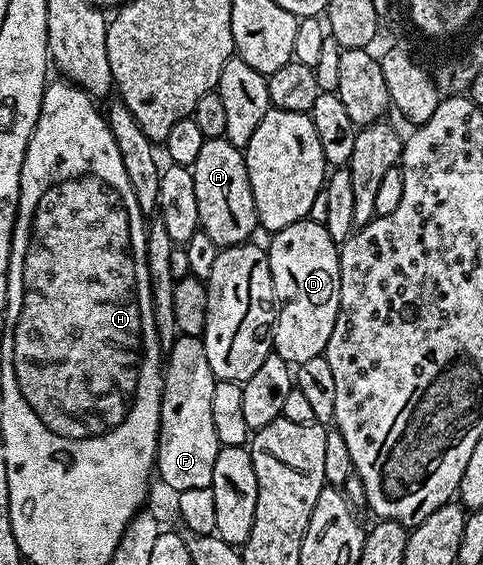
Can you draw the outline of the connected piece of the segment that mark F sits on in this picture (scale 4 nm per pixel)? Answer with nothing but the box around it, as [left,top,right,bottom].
[156,334,220,492]

